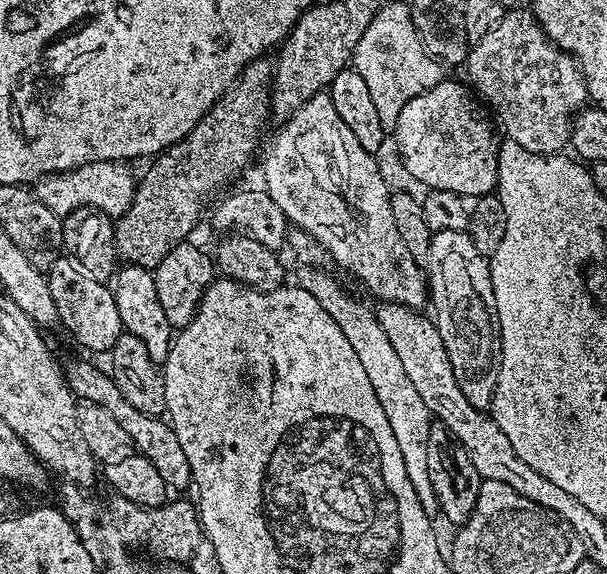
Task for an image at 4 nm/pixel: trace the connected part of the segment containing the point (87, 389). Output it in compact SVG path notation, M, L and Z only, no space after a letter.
M78 359L75 363L64 367L66 383L70 387L70 392L74 394L75 400L104 405L104 409L108 409L108 413L112 413L112 417L116 417L116 422L124 428L124 433L128 433L133 450L139 455L148 457L148 461L152 461L152 465L156 465L160 477L164 477L167 488L174 490L175 487L178 493L185 492L182 490L186 486L189 488L192 483L190 466L188 456L184 454L184 449L180 446L180 440L176 438L174 428L165 418L157 415L145 415L140 413L140 409L132 409L132 405L128 405L124 393L120 393L113 378L105 370L103 371L98 367L93 367L86 359Z

